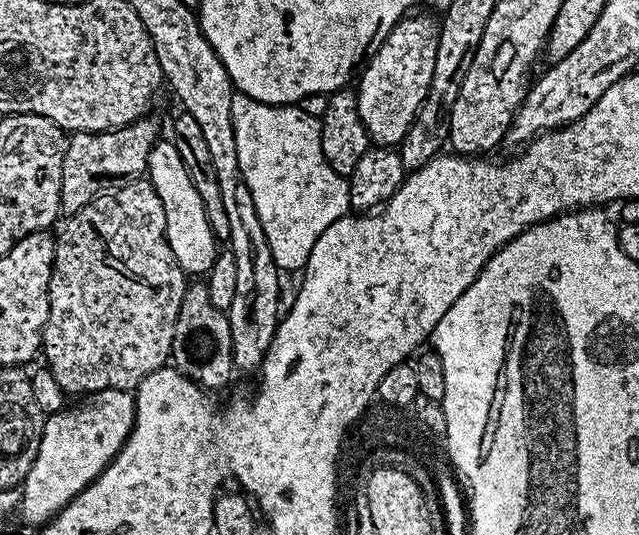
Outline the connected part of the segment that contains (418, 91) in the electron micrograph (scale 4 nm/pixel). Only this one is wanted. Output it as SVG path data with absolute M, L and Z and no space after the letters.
M405 16L389 31L382 47L378 47L359 74L360 85L356 89L358 115L366 127L369 142L376 147L399 146L422 107L422 99L426 99L430 75L434 75L440 27L435 16L416 16Z

